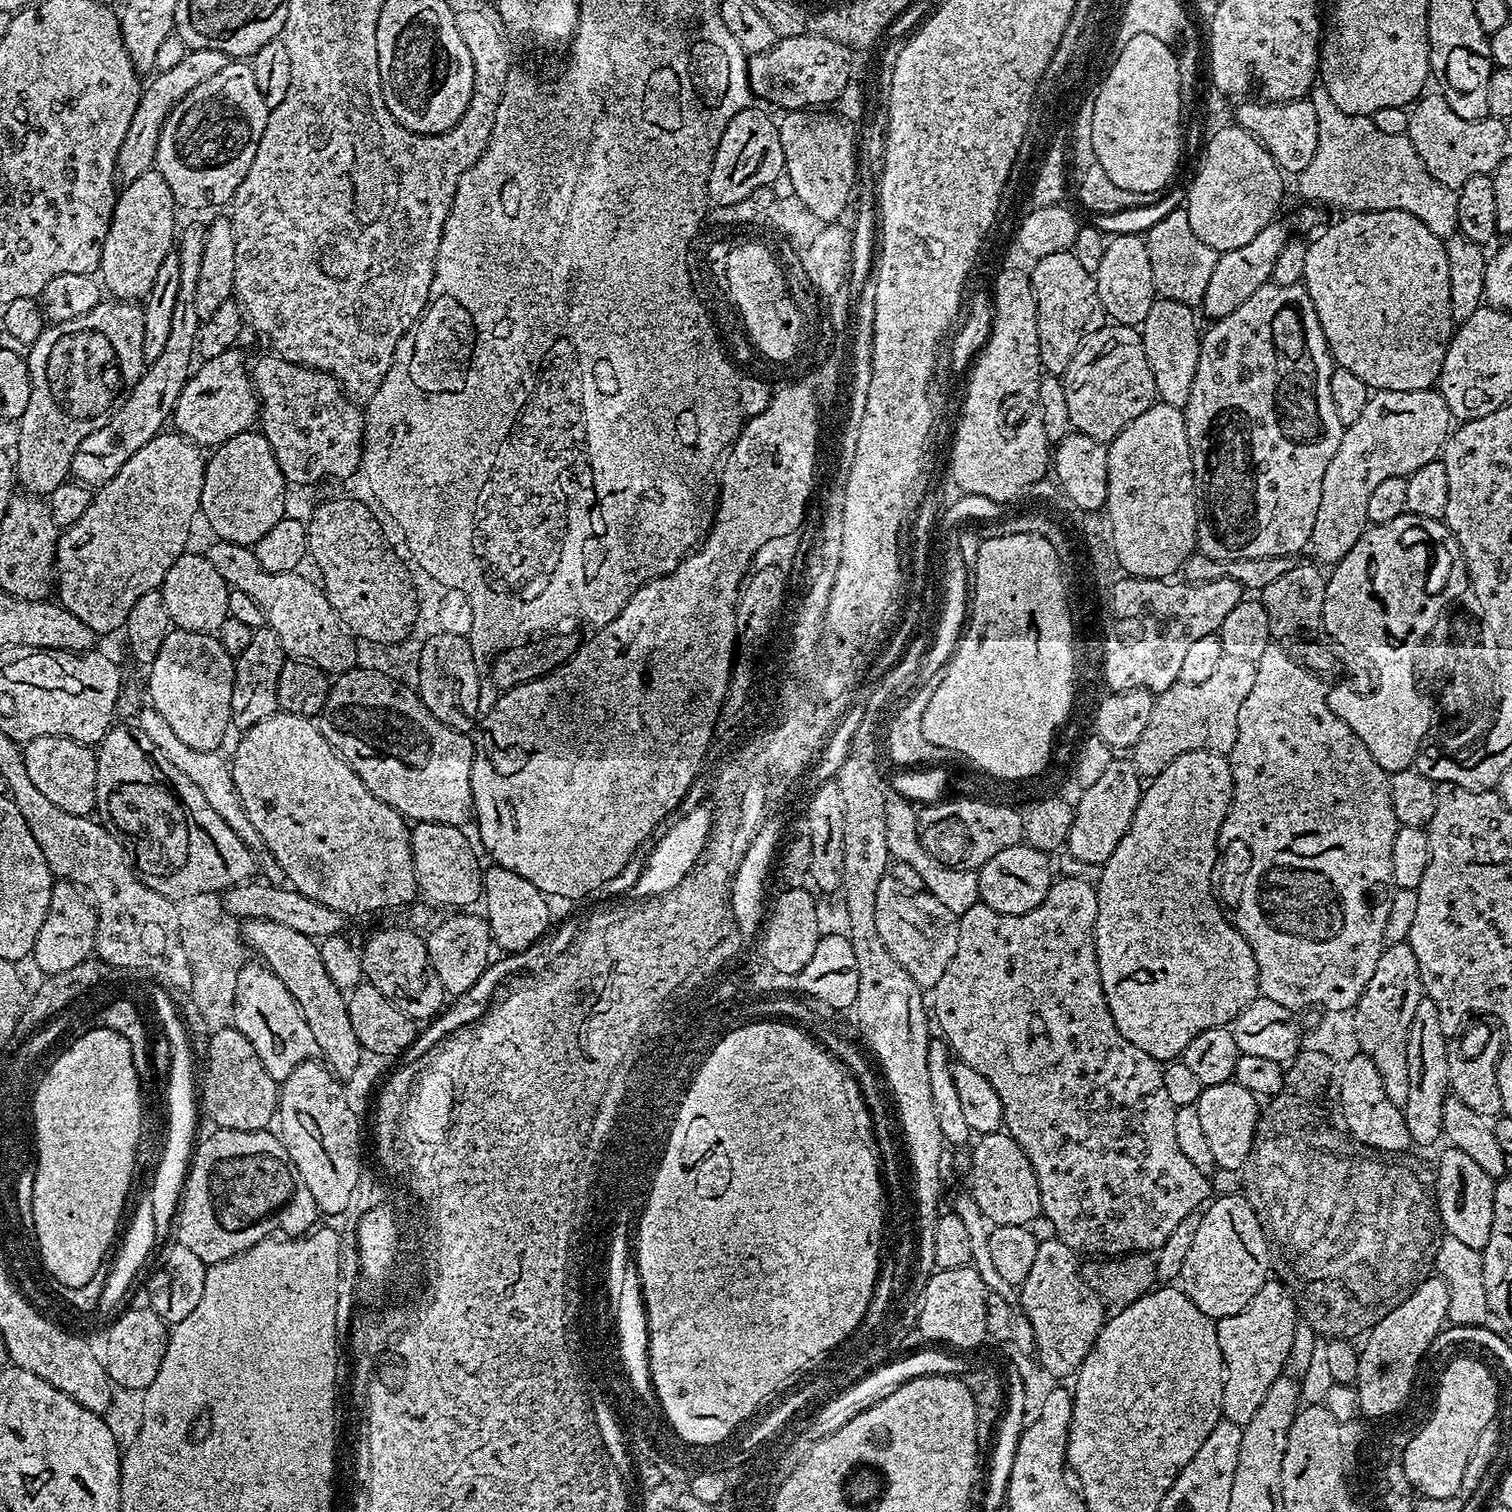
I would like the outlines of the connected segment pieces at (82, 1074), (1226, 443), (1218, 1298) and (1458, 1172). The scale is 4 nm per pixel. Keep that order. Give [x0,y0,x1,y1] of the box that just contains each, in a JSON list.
[[32,1026,142,1284],[1182,282,1346,560],[1178,1195,1270,1321],[1434,1146,1494,1250]]

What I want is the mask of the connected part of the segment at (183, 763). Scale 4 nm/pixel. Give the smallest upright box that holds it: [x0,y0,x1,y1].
[138,706,264,848]

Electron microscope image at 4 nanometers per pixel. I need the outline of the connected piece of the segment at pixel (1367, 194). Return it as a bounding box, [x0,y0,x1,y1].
[1298,86,1457,238]

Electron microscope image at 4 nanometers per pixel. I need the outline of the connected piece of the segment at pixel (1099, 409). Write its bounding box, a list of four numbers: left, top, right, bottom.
[1062,322,1158,442]

